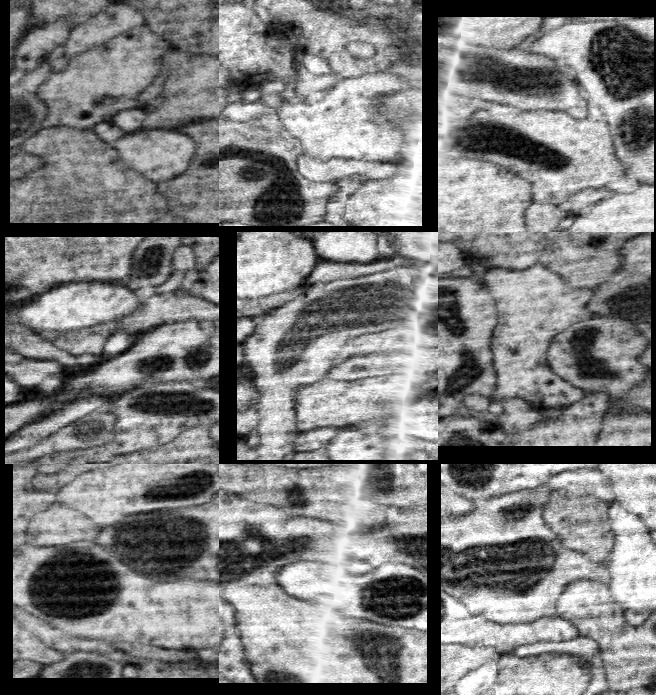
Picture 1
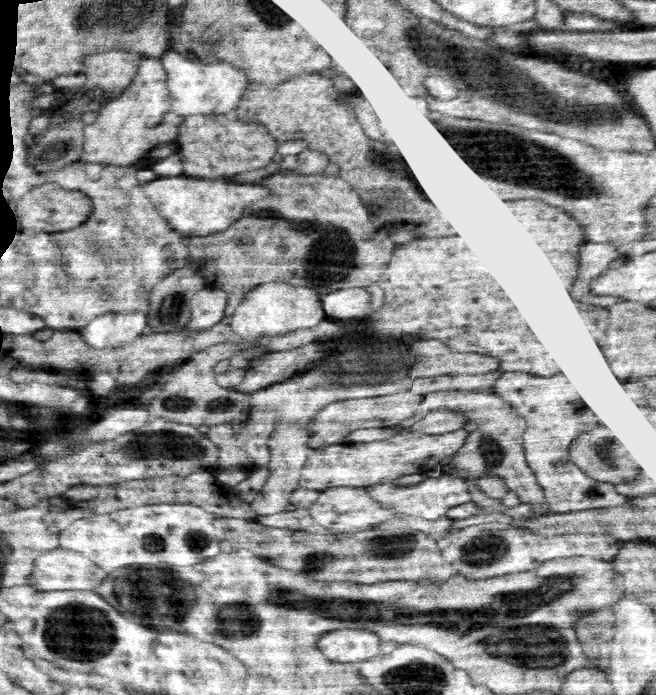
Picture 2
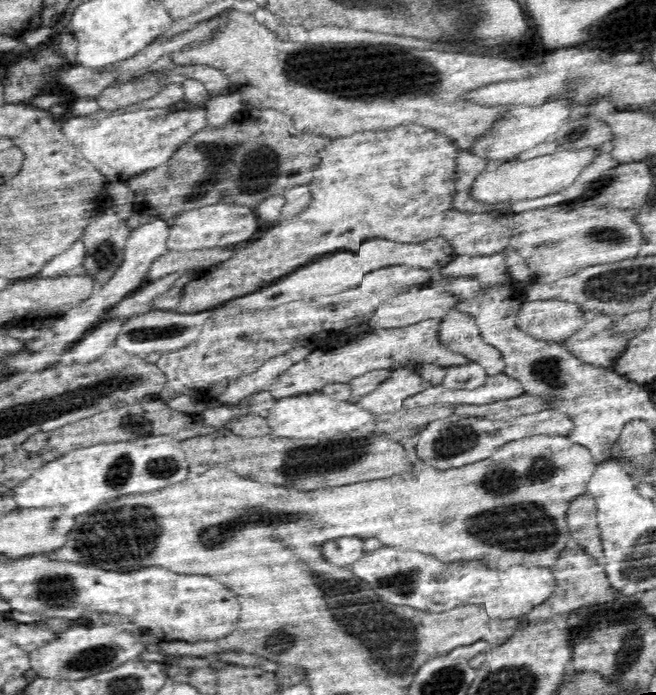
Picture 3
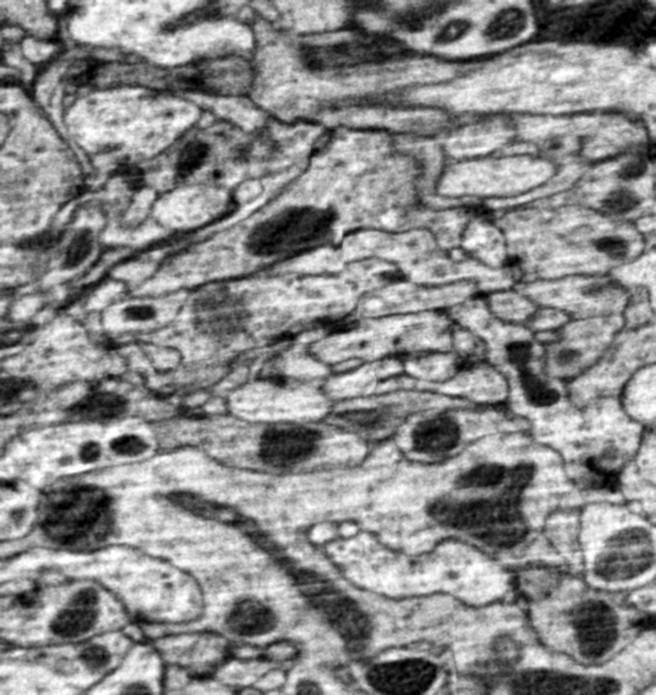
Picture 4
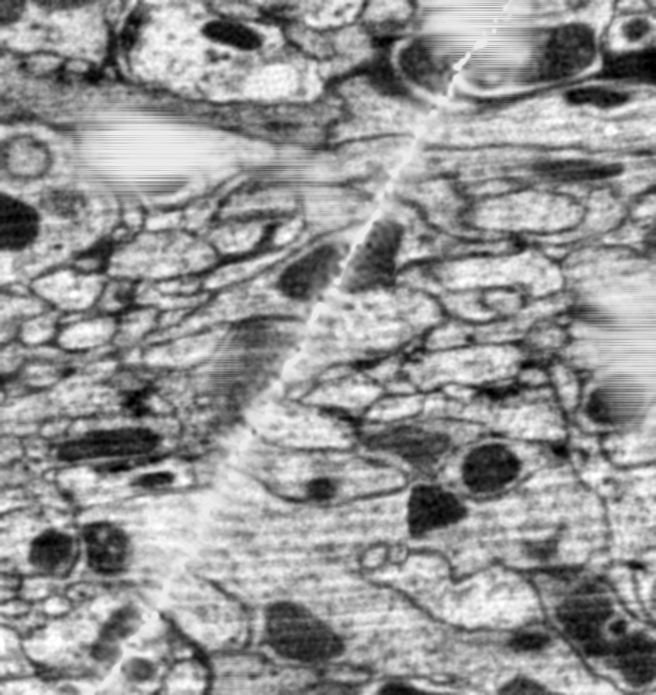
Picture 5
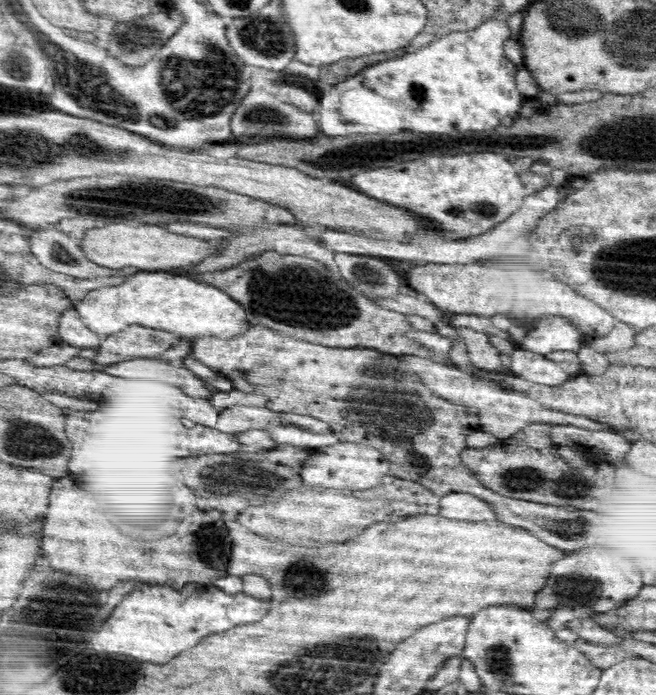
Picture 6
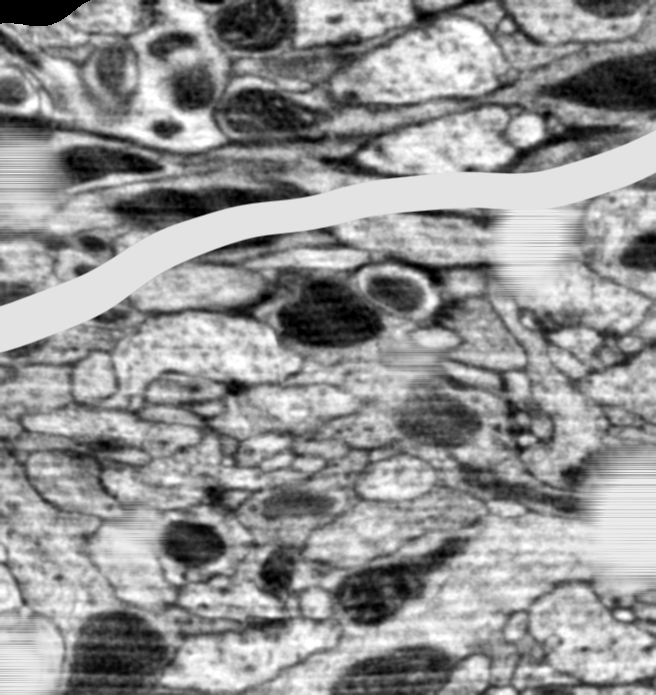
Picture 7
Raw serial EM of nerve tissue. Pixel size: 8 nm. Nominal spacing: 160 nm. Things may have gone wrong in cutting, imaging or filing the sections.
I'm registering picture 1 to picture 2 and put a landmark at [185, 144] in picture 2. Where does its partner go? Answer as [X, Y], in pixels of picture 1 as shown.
[150, 93]

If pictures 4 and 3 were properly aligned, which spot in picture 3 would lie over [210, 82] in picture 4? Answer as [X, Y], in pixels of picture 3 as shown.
[221, 97]

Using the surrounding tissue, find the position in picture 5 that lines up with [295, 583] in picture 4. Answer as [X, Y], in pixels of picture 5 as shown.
[337, 613]

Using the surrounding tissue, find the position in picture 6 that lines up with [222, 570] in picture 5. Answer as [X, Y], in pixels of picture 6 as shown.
[410, 616]

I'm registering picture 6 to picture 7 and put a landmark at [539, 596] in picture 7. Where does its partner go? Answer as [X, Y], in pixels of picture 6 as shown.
[476, 600]

